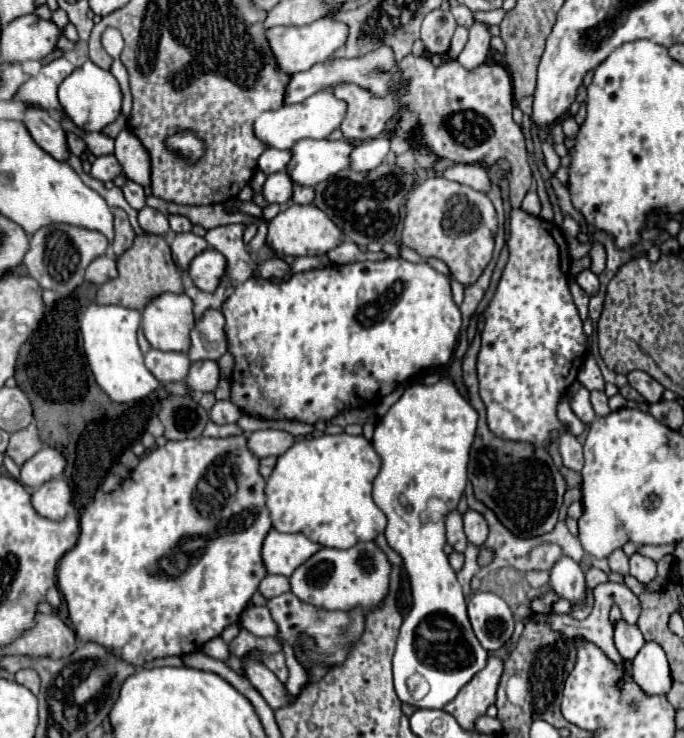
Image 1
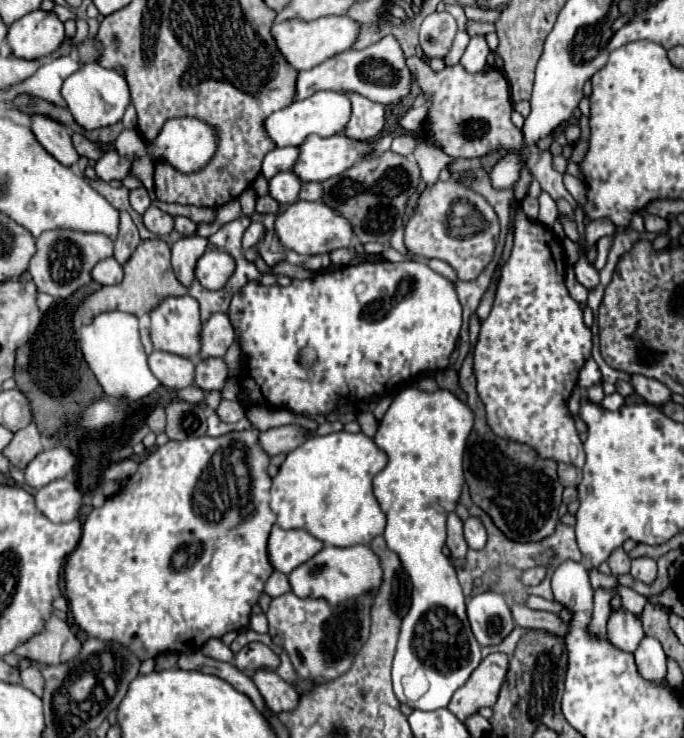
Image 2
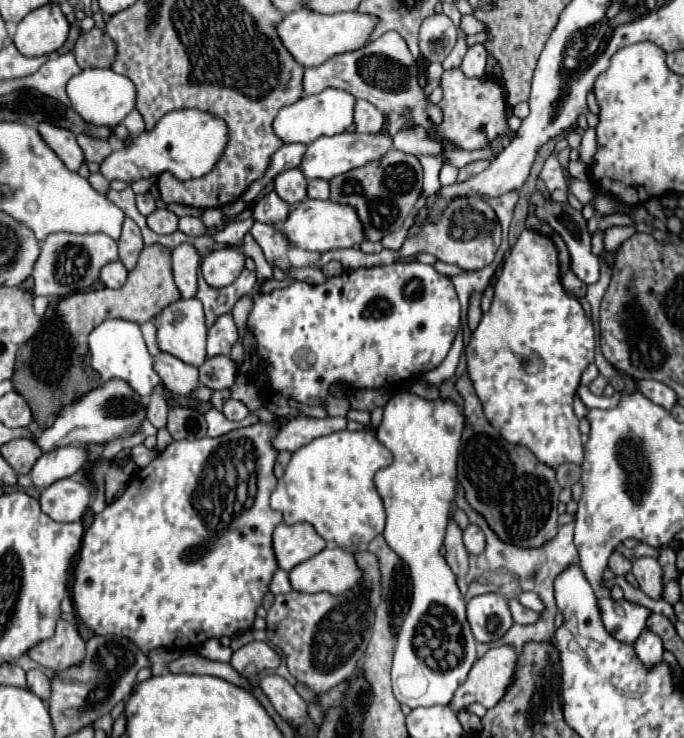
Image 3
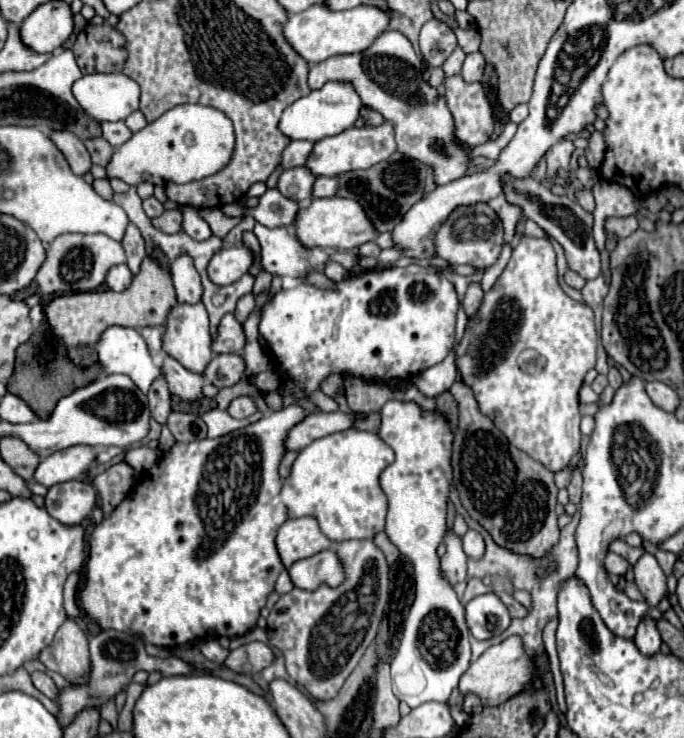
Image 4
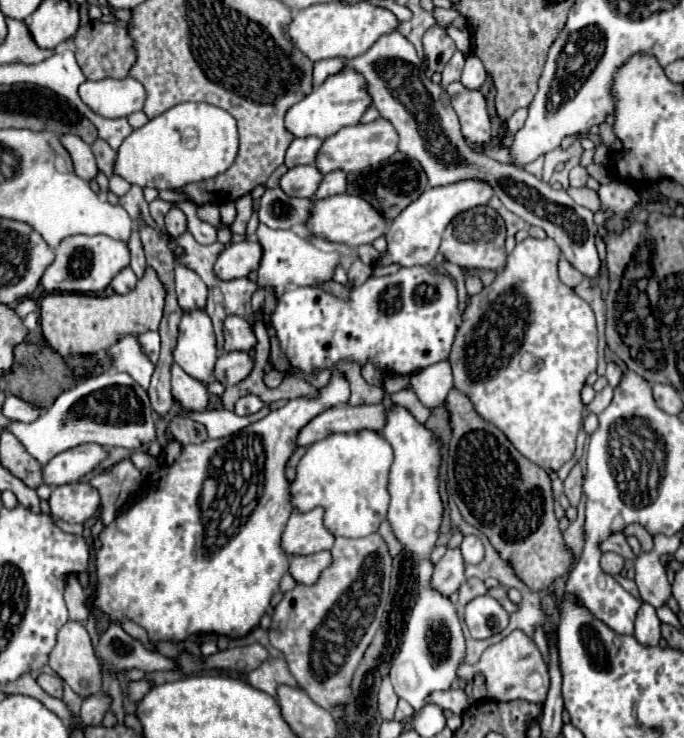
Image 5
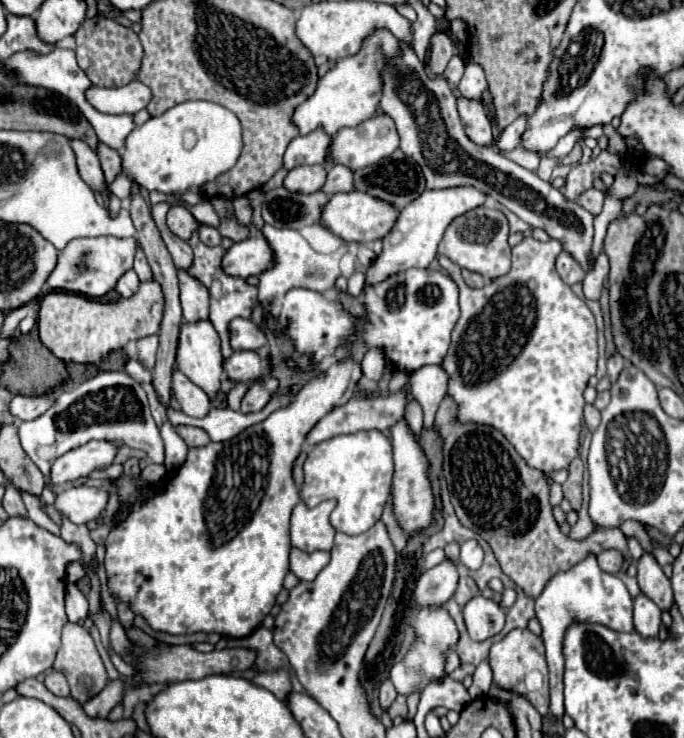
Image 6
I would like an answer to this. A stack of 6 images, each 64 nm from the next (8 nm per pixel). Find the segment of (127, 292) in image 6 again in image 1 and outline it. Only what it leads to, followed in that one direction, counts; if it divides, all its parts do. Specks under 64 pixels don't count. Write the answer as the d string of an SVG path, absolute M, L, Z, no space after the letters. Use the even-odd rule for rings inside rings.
M100 256L96 258L88 268L86 268L86 280L94 282L94 284L106 284L110 280L114 280L118 276L118 268L116 268L116 260L108 258L108 256Z

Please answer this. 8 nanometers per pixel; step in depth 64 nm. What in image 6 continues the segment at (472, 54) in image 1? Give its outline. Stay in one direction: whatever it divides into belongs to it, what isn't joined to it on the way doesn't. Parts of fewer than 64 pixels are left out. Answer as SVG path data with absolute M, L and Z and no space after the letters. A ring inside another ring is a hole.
M468 62L466 64L466 72L458 84L458 90L464 98L468 100L480 100L482 98L482 92L486 90L486 78L484 78L484 70L474 64L474 62Z

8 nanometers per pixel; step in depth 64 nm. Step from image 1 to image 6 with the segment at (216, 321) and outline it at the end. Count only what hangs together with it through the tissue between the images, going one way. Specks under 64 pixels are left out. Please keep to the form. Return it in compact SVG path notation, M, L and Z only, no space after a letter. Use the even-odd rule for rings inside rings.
M236 318L230 324L230 342L234 350L258 350L268 340L264 330L260 330L252 320Z

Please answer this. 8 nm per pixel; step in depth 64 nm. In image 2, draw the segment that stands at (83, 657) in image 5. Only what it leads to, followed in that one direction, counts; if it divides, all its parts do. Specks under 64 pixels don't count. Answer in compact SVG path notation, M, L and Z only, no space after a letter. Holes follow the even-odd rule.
M52 616L46 624L46 632L34 636L32 640L28 640L28 644L16 648L16 654L52 666L76 658L80 654L80 648L82 642L76 638L70 626L58 616Z

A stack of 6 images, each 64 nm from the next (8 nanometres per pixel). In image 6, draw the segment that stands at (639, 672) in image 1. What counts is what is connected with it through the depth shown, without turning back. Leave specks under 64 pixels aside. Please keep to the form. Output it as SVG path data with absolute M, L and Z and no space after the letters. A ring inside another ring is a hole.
M640 592L634 598L634 628L644 638L658 636L658 630L662 626L660 616L662 616L662 610L646 594Z

